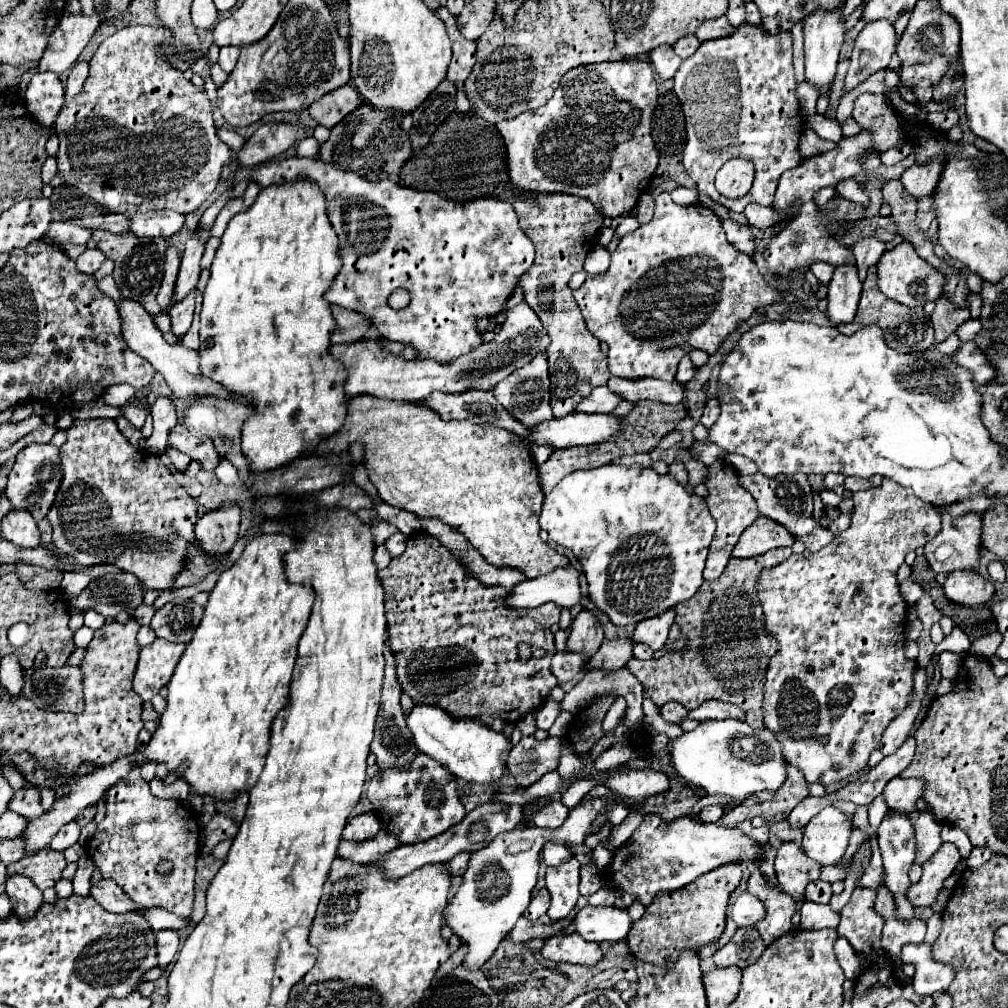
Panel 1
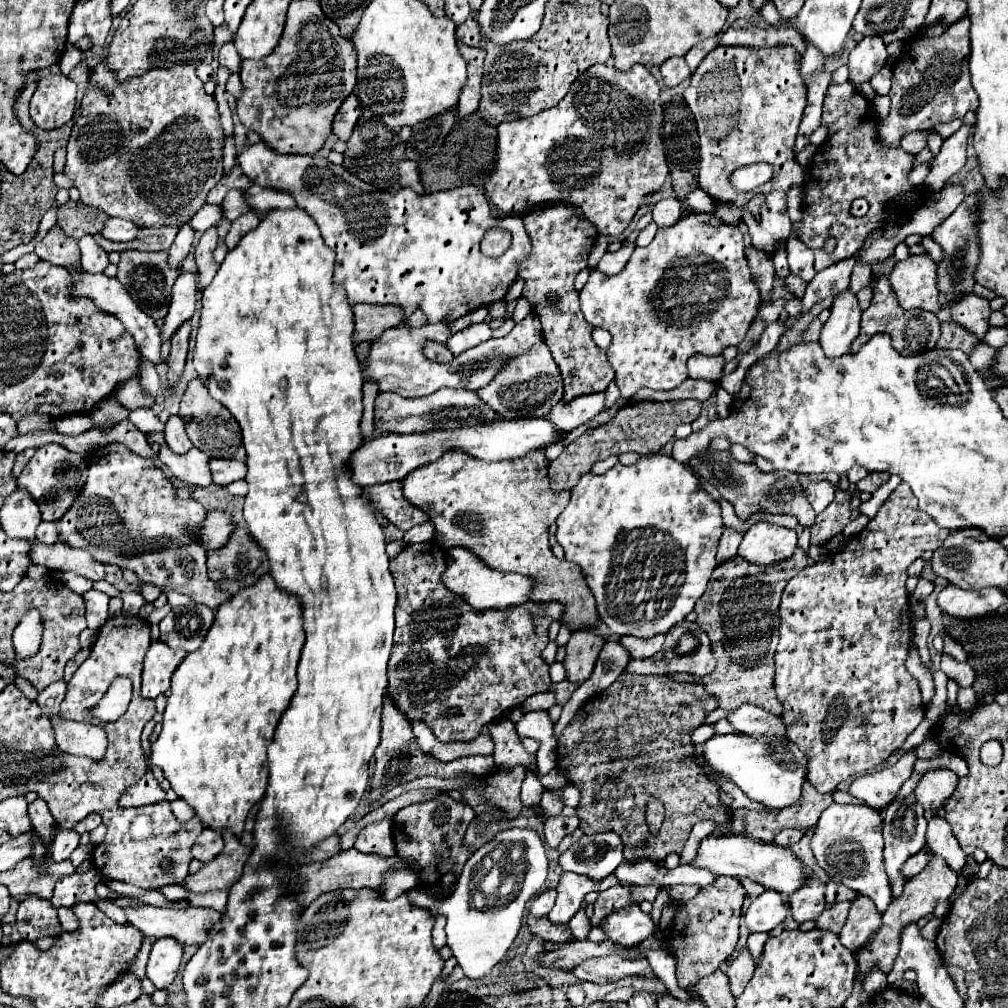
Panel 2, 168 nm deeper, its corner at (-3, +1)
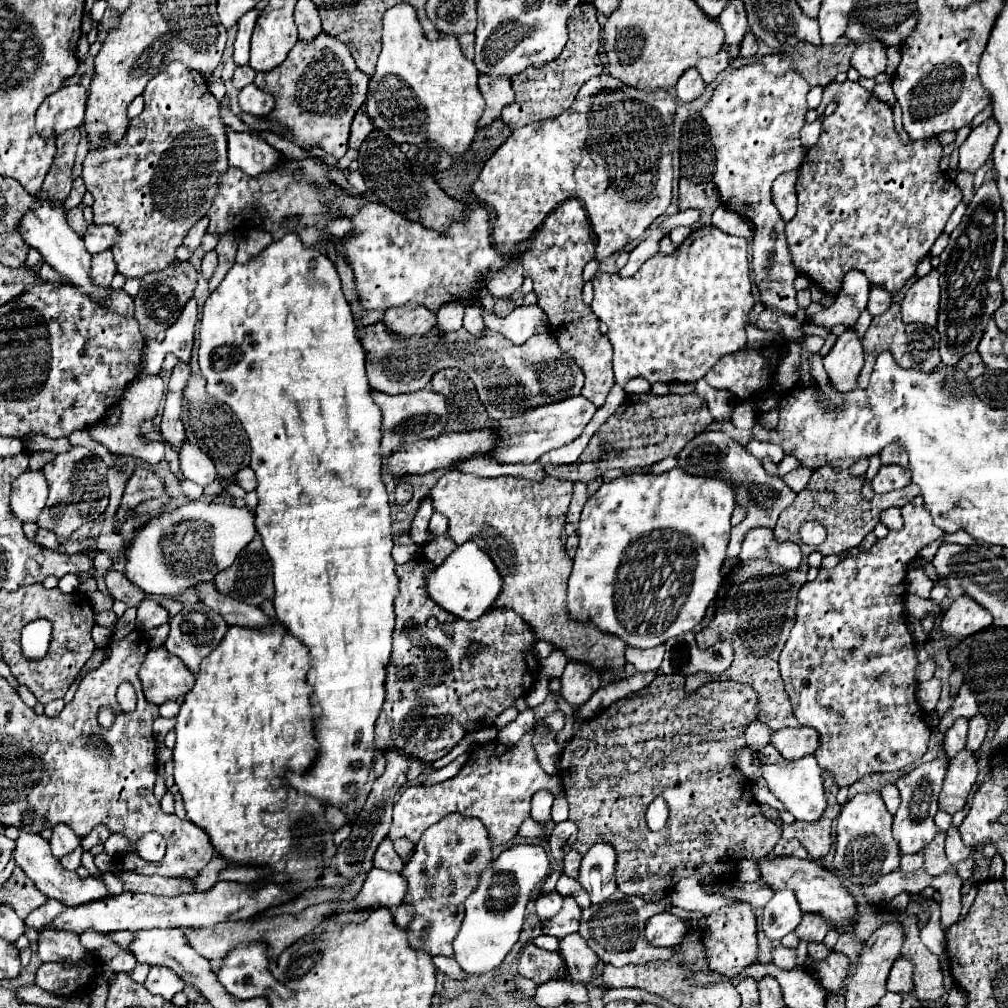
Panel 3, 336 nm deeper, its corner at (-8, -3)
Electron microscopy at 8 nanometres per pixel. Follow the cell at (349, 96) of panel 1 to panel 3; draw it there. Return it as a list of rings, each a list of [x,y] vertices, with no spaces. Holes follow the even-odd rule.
[[[357,111],[355,119],[353,119],[353,125],[351,125],[351,137],[349,137],[349,147],[351,149],[359,149],[361,143],[367,139],[367,135],[373,131],[373,123],[371,119],[363,113],[363,111]]]

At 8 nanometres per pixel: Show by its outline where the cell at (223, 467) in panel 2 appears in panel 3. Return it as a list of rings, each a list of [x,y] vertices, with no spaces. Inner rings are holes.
[[[243,467],[239,471],[239,485],[245,491],[253,491],[257,487],[257,479],[255,479],[255,471],[251,471],[251,467]]]

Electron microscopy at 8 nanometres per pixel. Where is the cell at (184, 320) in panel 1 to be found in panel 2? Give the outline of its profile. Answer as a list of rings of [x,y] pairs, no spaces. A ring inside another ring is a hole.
[[[190,321],[182,323],[182,327],[178,327],[178,333],[172,335],[172,349],[170,349],[170,357],[168,357],[168,365],[170,365],[170,371],[168,371],[168,381],[174,383],[182,371],[184,371],[184,361],[186,361],[186,353],[188,353],[188,337],[190,337]]]

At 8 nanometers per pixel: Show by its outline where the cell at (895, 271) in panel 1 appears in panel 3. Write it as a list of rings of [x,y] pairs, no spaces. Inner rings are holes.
[[[933,269],[927,277],[921,277],[911,285],[903,303],[903,323],[925,323],[935,327],[939,313],[939,273]]]

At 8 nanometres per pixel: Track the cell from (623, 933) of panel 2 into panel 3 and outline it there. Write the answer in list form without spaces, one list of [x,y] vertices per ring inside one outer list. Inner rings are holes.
[[[661,913],[649,919],[645,927],[645,937],[657,947],[677,947],[687,935],[687,925],[673,913]]]

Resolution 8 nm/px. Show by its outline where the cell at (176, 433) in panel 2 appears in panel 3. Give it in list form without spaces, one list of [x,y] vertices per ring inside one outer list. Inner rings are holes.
[[[185,441],[185,445],[183,445],[183,449],[179,453],[179,461],[181,461],[183,475],[187,479],[199,483],[201,487],[211,485],[217,479],[217,471],[215,471],[215,465],[211,463],[211,459],[189,441]]]

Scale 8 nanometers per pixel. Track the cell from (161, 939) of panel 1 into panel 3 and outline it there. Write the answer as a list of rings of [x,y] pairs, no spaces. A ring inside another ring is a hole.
[[[151,967],[149,975],[145,979],[145,987],[151,995],[159,995],[159,997],[171,1001],[175,993],[183,991],[183,981],[167,967]]]

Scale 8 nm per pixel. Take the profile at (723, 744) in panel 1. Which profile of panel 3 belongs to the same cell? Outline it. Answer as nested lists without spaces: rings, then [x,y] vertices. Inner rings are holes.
[[[813,755],[797,759],[797,761],[789,761],[789,765],[763,767],[763,779],[767,781],[769,789],[777,795],[777,799],[781,799],[787,805],[787,811],[793,817],[797,817],[797,821],[815,823],[817,819],[821,819],[823,811],[827,809],[827,797],[825,797],[821,769]]]

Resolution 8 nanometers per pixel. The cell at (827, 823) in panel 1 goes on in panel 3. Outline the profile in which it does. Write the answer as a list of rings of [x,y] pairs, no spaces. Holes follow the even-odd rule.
[[[879,791],[857,793],[839,813],[837,843],[835,843],[835,867],[847,881],[875,883],[881,875],[899,869],[899,845],[893,839],[893,815],[885,809]]]

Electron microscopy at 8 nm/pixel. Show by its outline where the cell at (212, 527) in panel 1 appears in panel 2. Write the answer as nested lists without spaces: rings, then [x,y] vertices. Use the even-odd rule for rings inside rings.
[[[234,525],[234,535],[230,535],[226,547],[218,551],[206,551],[208,555],[208,575],[212,581],[222,577],[240,579],[258,569],[262,563],[260,549],[252,543],[248,531],[242,525]]]

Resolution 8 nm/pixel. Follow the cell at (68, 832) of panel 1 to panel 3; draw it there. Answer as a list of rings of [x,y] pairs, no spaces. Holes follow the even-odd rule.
[[[81,847],[77,849],[77,851],[73,851],[71,855],[67,855],[67,857],[63,857],[63,859],[59,859],[59,865],[63,867],[63,869],[67,869],[67,871],[75,871],[79,865],[81,865]]]

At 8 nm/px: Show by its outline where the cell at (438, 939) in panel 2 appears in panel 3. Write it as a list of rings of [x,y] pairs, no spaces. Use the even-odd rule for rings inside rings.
[[[443,955],[435,957],[433,965],[435,965],[435,969],[439,973],[445,973],[451,979],[467,979],[467,973],[463,973],[463,969],[453,959],[449,959],[449,957],[443,957]]]

